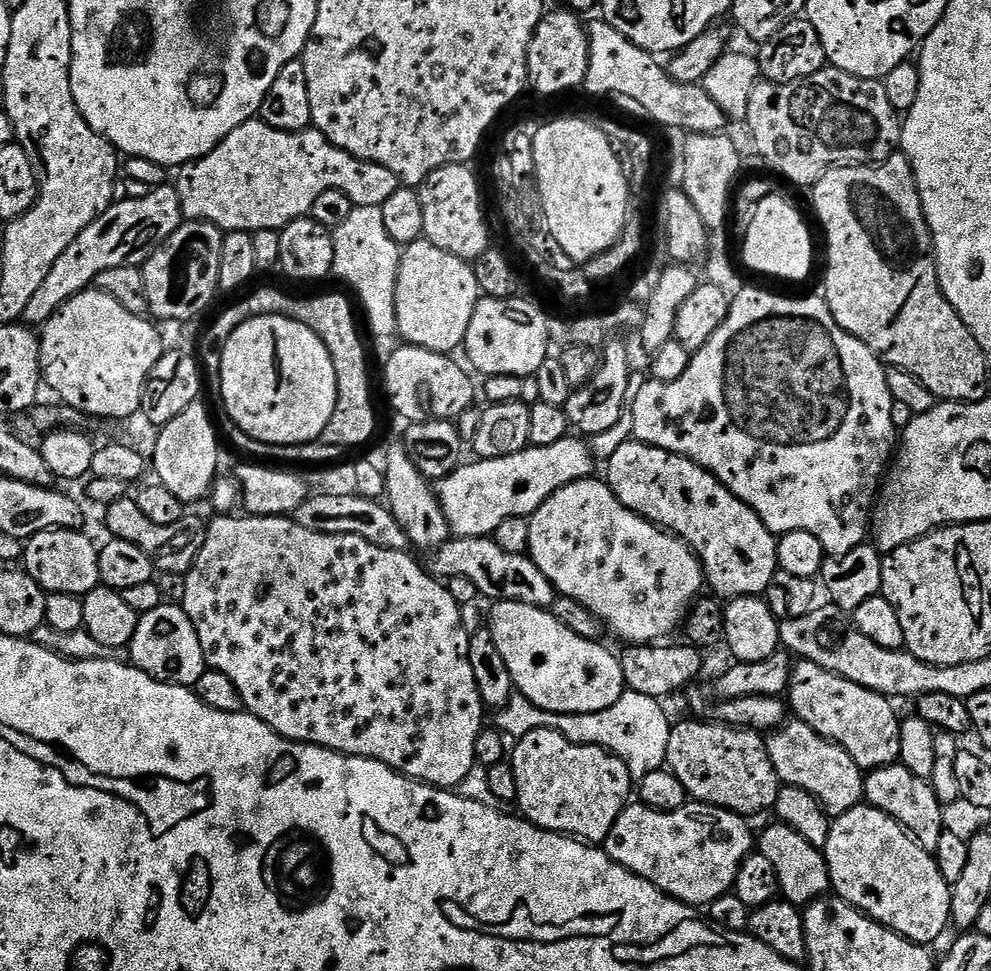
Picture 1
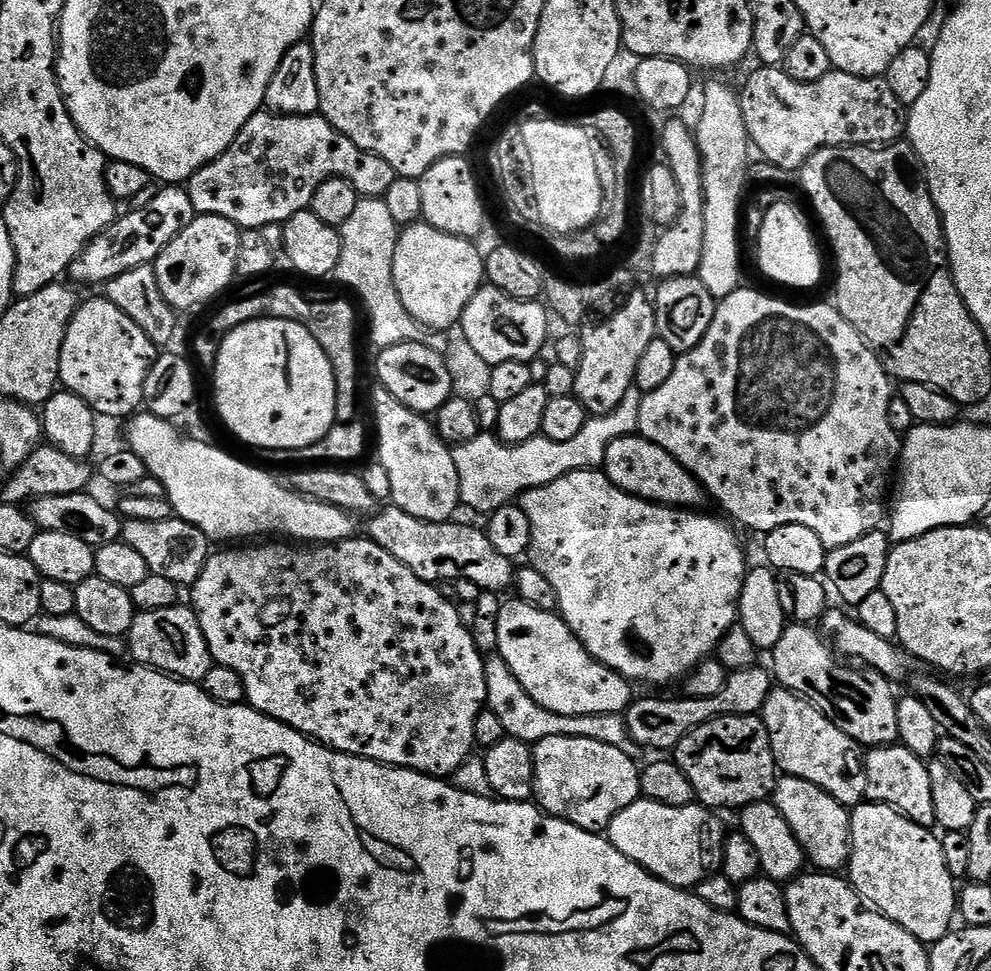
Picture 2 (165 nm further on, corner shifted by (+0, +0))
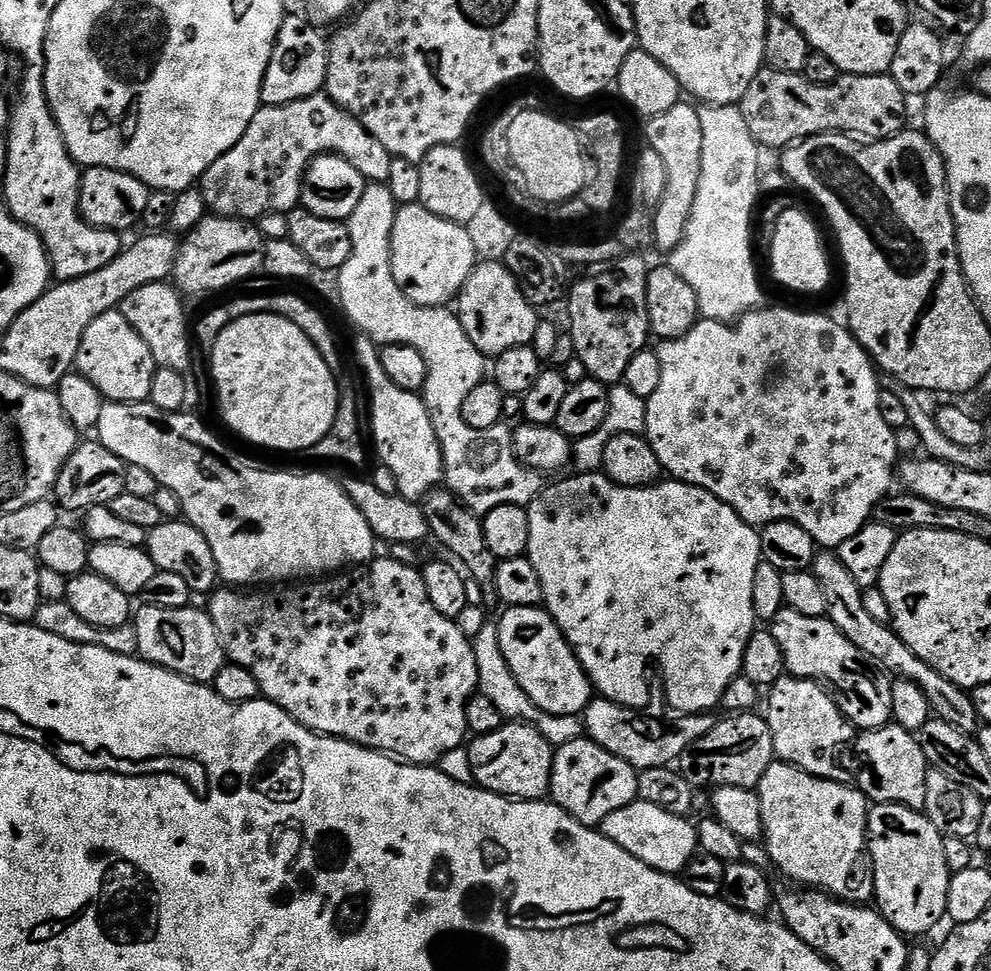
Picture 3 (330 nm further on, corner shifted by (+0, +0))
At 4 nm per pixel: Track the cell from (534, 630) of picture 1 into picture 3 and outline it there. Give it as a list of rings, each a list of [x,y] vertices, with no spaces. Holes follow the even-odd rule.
[[[543,607],[508,608],[505,613],[498,620],[502,654],[506,654],[506,662],[514,678],[518,678],[518,686],[550,714],[580,716],[594,698],[594,689],[554,618]]]

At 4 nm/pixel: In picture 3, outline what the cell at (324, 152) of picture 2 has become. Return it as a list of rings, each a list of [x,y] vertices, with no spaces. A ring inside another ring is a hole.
[[[317,94],[310,98],[302,98],[298,102],[290,102],[282,106],[269,104],[262,106],[250,118],[250,126],[246,126],[246,134],[238,138],[238,142],[206,174],[198,187],[206,198],[209,209],[218,216],[235,216],[237,220],[256,222],[262,216],[272,213],[289,213],[300,204],[300,191],[304,185],[304,175],[308,172],[308,165],[317,156],[341,156],[358,174],[362,174],[365,181],[374,184],[387,184],[390,178],[390,162],[394,157],[388,153],[386,146],[374,138],[346,110],[342,110],[327,94]]]

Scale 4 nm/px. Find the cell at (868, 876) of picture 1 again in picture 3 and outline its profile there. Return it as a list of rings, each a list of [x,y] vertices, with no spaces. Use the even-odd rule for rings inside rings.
[[[876,804],[868,814],[868,847],[866,849],[874,874],[875,907],[897,932],[905,937],[924,936],[936,928],[948,914],[946,898],[952,881],[944,853],[944,836],[929,821],[923,811],[907,808],[905,804]]]

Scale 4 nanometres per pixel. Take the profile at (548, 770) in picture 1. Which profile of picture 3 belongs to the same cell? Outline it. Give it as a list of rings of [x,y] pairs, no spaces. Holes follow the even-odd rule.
[[[581,738],[566,742],[555,749],[552,757],[552,777],[550,778],[551,803],[566,814],[570,814],[580,824],[603,825],[614,810],[630,806],[638,798],[638,772],[630,762],[602,750],[594,741]]]

